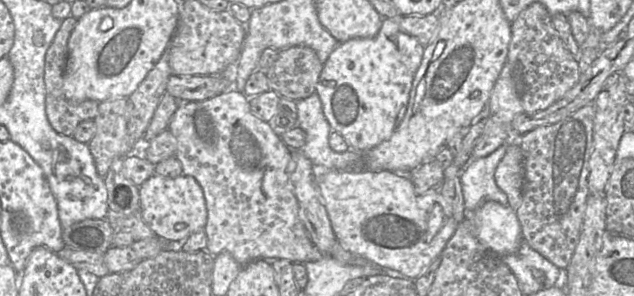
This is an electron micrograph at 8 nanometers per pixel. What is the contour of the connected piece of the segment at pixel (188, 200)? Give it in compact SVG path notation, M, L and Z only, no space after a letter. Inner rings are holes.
M154 173L139 186L139 196L143 220L168 245L180 245L206 225L208 213L203 189L192 176L182 174L167 178Z

